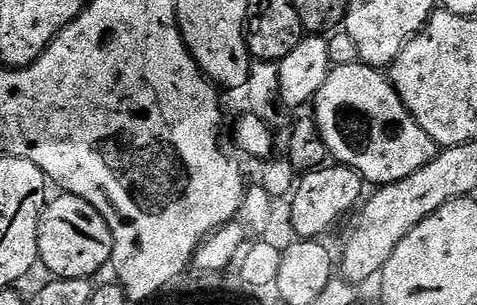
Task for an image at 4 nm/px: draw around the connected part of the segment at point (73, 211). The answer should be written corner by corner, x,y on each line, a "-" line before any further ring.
63,193
43,210
43,216
39,218
39,259
52,278
94,278
94,273
110,266
112,255
113,235
109,223
105,223
101,211
85,203
85,199

